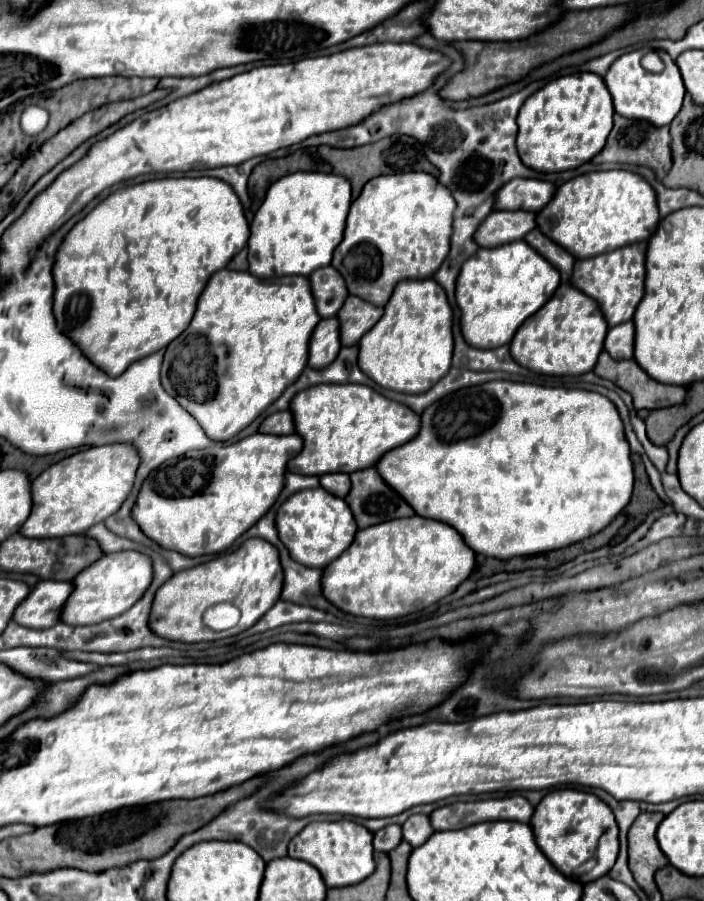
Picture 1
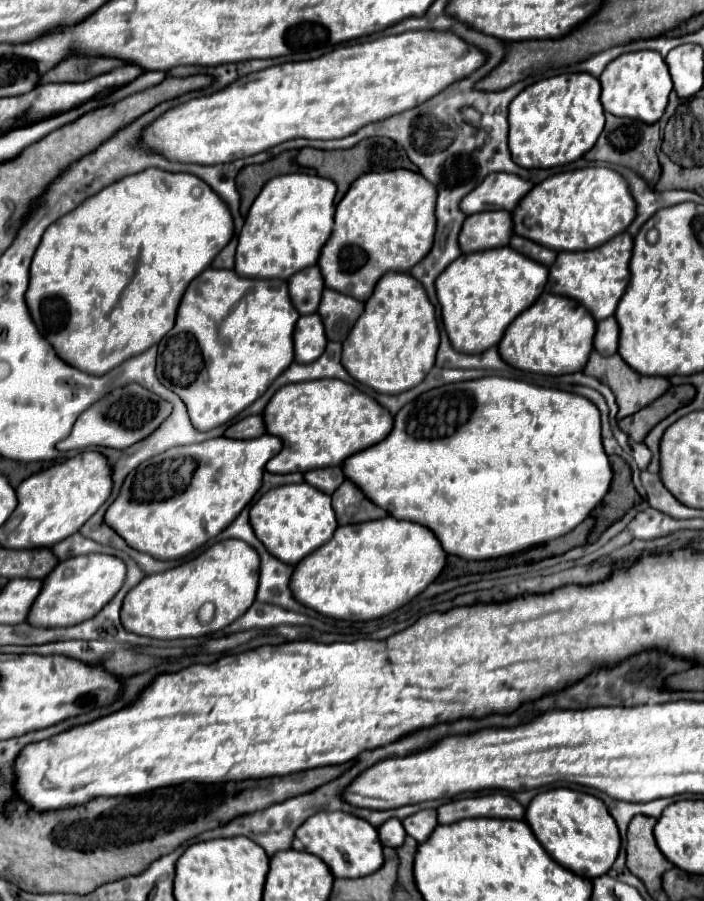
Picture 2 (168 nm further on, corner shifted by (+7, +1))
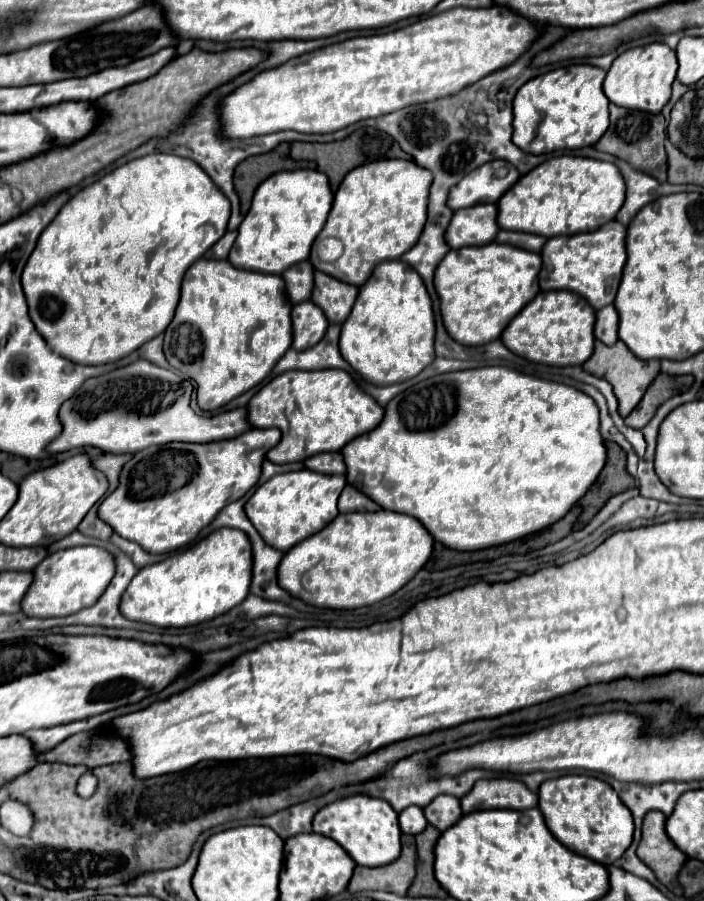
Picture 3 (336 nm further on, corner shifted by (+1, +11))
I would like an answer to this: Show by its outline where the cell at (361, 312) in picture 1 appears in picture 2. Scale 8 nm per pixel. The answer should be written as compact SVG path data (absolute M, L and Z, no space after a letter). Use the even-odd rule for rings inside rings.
M325 288L321 294L321 304L317 308L317 314L323 320L327 340L343 342L353 328L355 320L361 316L363 304L355 298L349 298L347 294L335 292Z

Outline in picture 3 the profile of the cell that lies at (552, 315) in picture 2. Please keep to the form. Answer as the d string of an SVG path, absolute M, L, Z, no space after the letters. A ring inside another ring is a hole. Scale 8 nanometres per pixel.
M551 290L539 292L503 330L503 344L517 356L547 364L547 366L575 366L583 364L593 352L595 310L575 292Z

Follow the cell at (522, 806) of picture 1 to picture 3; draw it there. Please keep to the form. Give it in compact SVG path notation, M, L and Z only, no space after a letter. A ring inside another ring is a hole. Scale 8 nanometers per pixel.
M493 778L493 780L477 780L471 792L465 794L459 802L463 814L491 808L529 810L537 806L537 794L533 794L521 780Z

